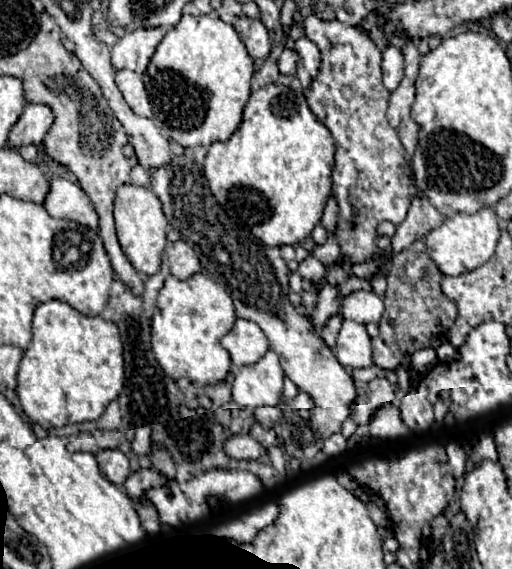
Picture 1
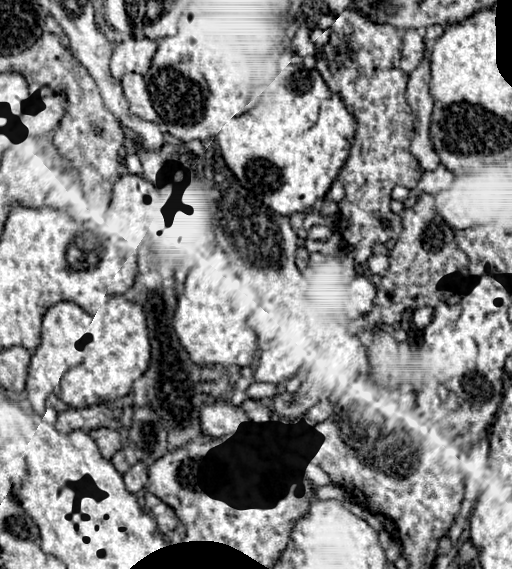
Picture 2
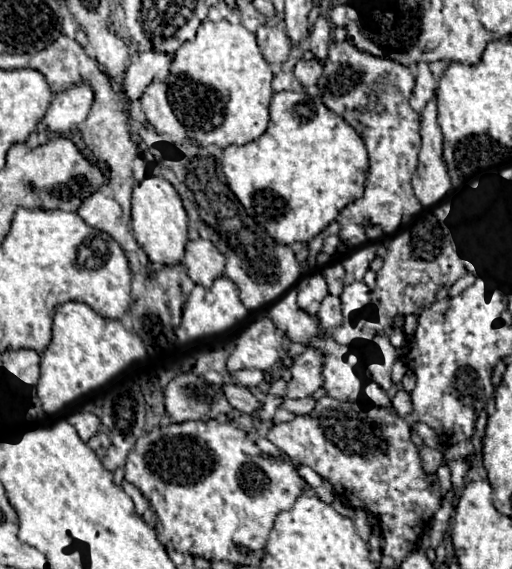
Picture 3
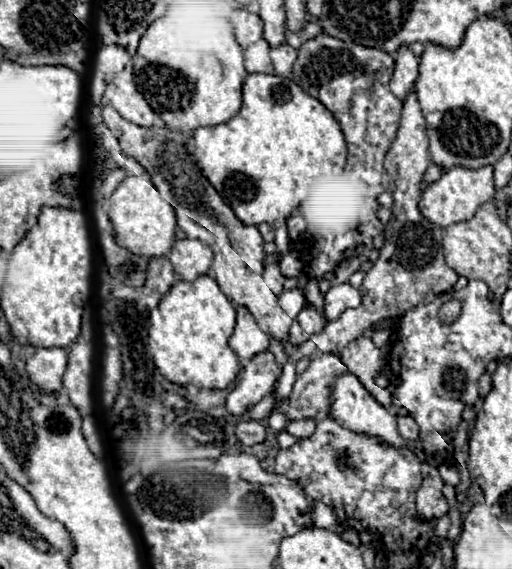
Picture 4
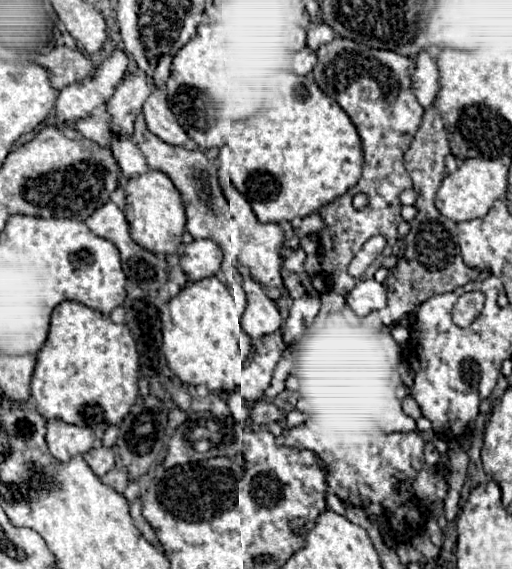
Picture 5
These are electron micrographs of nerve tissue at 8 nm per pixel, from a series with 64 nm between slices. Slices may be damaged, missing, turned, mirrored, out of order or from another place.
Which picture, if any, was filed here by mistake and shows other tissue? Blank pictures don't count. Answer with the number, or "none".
none

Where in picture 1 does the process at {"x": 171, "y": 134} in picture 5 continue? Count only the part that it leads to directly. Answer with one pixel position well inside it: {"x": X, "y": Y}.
{"x": 132, "y": 86}

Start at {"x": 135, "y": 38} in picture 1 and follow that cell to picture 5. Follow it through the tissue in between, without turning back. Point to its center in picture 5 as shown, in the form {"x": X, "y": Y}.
{"x": 129, "y": 99}

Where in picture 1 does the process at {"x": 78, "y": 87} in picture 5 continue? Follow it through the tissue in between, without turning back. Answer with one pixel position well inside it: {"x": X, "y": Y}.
{"x": 35, "y": 122}

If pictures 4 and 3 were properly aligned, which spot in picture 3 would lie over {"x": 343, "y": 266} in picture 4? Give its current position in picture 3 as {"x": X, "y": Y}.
{"x": 358, "y": 261}

